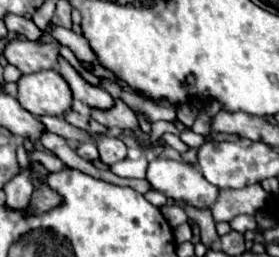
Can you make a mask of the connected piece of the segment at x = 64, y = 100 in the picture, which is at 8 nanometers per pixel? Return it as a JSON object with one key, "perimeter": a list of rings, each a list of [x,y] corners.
{"perimeter":[[[54,69],[22,75],[18,81],[18,103],[36,117],[64,115],[72,107],[72,89]]]}

